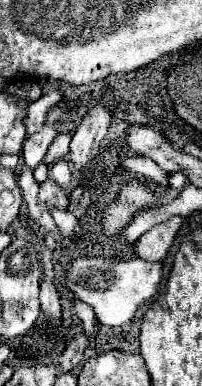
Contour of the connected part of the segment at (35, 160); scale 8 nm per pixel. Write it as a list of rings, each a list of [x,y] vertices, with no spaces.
[[[44,125],[38,133],[34,133],[34,135],[30,135],[30,137],[26,139],[24,149],[22,149],[22,155],[24,155],[24,161],[28,163],[28,167],[34,169],[34,167],[44,159],[46,151],[48,151],[50,143],[56,139],[56,135],[58,135],[56,127]]]

